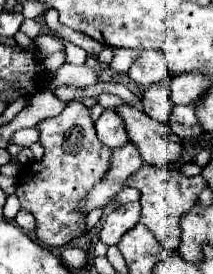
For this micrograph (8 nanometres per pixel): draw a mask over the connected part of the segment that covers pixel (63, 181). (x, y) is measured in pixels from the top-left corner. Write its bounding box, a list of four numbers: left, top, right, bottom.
[16,100,113,247]

